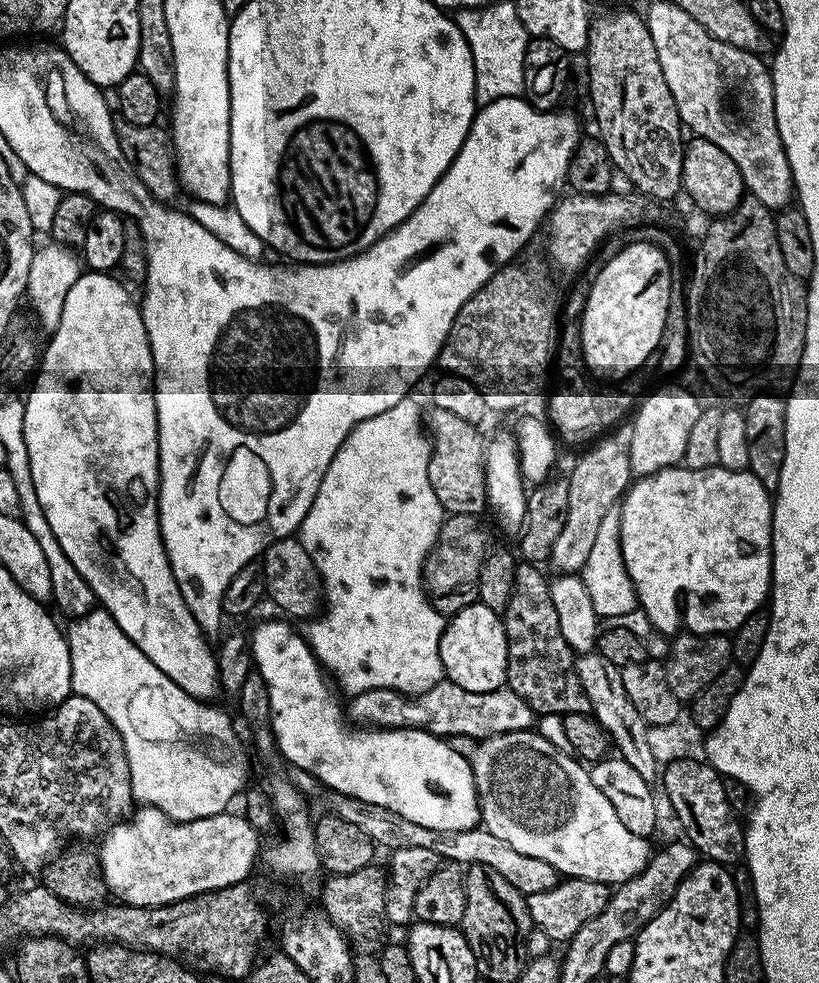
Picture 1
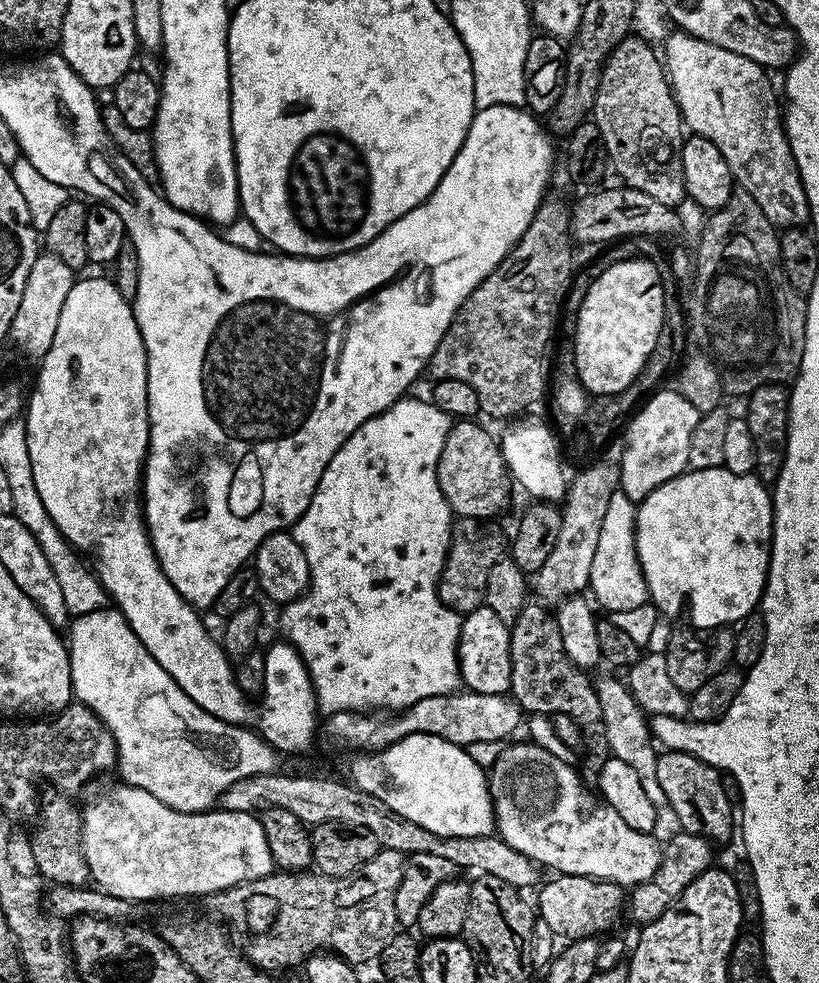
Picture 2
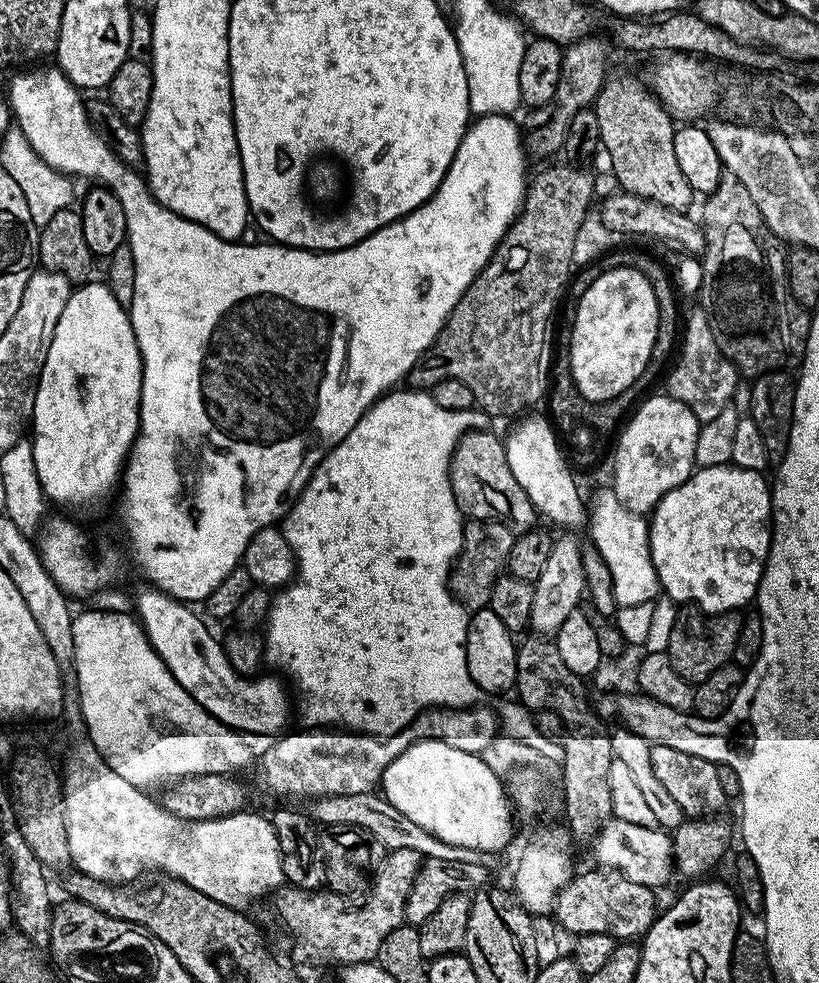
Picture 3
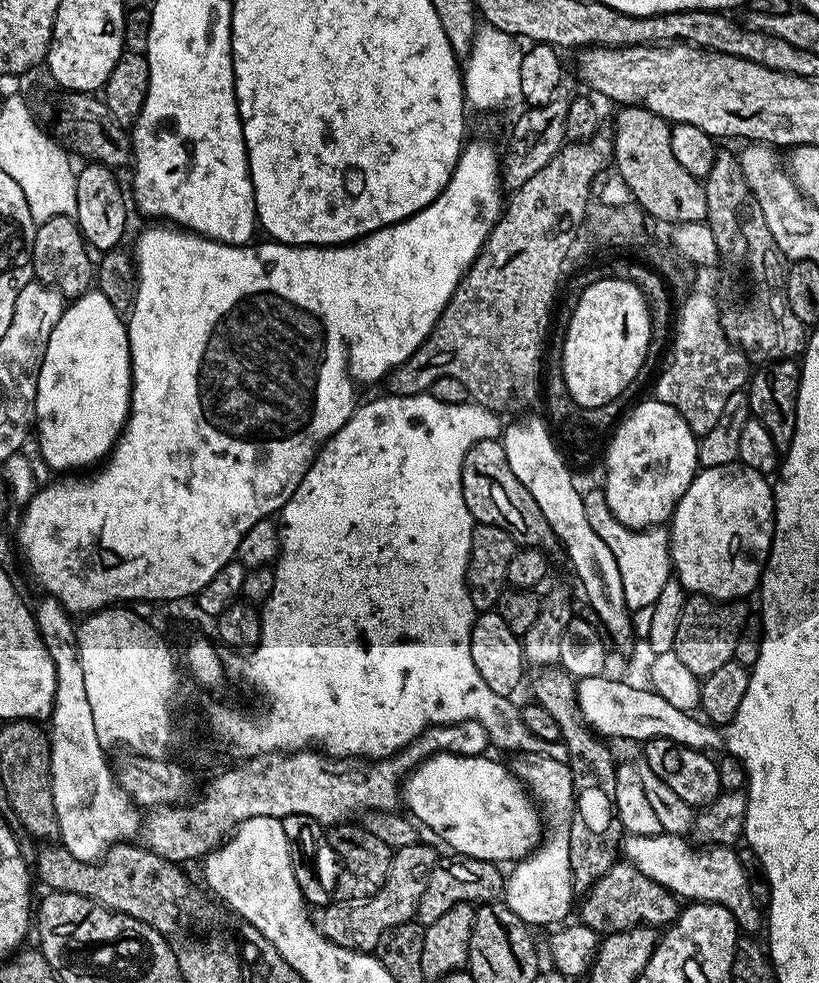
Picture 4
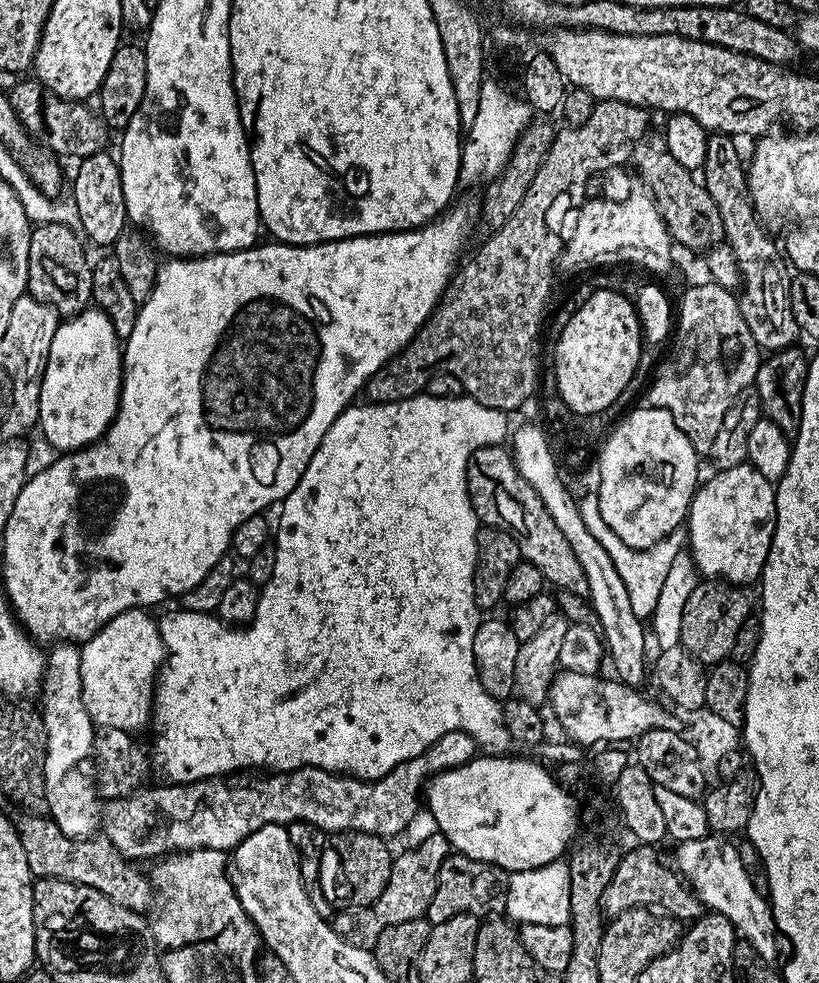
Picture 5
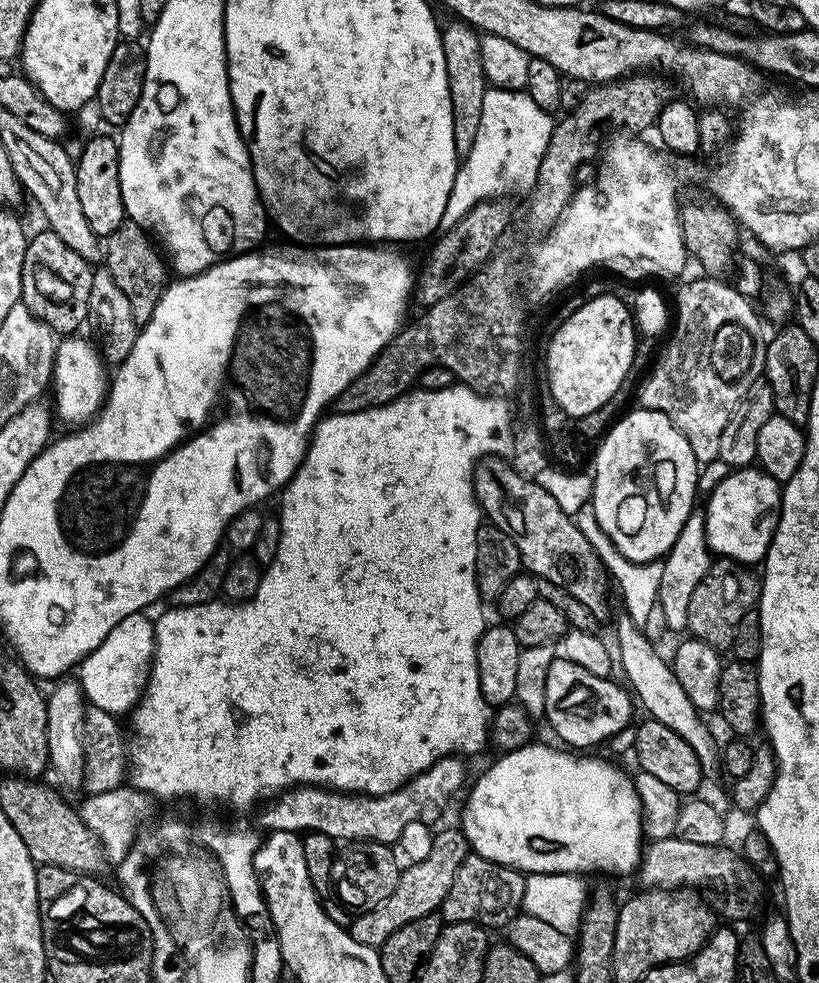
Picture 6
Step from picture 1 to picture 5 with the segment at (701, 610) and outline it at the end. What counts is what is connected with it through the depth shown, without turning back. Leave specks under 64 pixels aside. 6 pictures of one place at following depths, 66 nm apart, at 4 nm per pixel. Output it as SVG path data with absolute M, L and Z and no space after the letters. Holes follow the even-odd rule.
M745 462L733 468L722 468L711 473L708 481L697 487L686 517L687 551L701 577L723 580L737 586L752 586L764 574L764 563L776 529L776 490L773 481L762 478L758 470Z

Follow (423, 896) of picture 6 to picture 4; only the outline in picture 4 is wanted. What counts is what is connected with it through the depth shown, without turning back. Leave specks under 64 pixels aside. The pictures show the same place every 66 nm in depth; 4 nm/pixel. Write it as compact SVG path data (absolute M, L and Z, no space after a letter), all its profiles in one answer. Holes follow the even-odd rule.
M423 842L395 849L392 853L392 865L390 866L388 881L373 896L361 899L359 902L348 902L352 904L336 905L335 902L329 902L323 905L321 912L324 913L315 917L316 927L320 929L323 936L330 938L330 942L334 942L338 946L349 948L355 952L375 953L378 938L387 928L409 923L415 917L418 902L426 890L428 875L436 869L437 863L438 855L436 856L435 850L430 845L423 844Z

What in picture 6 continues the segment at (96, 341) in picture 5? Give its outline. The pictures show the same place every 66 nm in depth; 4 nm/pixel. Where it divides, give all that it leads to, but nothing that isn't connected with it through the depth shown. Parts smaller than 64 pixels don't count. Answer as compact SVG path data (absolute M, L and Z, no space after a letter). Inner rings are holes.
M72 334L61 339L56 345L56 361L52 367L52 378L50 381L50 392L56 395L56 408L54 404L54 416L57 421L68 426L83 426L93 419L103 408L110 387L109 373L104 373L106 363L101 355L99 347L88 340L83 340L80 334Z

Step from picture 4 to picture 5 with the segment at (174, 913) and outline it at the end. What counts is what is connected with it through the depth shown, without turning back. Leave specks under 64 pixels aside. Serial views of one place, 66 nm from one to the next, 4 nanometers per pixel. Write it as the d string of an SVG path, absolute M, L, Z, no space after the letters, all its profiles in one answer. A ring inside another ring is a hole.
M24 814L21 820L15 821L15 826L22 842L22 850L26 850L26 862L30 862L33 877L41 880L58 878L66 882L78 882L82 886L94 886L94 890L106 894L106 898L118 902L118 906L126 906L141 914L147 913L147 908L152 904L153 881L151 884L136 869L139 867L127 860L108 841L107 835L96 834L91 838L73 839L44 814Z

